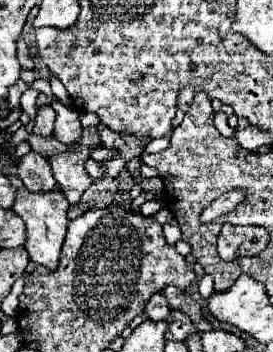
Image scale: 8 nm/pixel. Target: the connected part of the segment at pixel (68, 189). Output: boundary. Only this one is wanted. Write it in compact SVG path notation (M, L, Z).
M85 128L83 130L83 138L79 140L81 148L63 152L59 156L51 156L51 170L53 170L53 178L57 180L57 184L61 186L65 198L69 200L69 204L77 204L81 194L91 186L91 176L85 172L83 164L89 158L89 148L99 146L99 134L97 128Z

